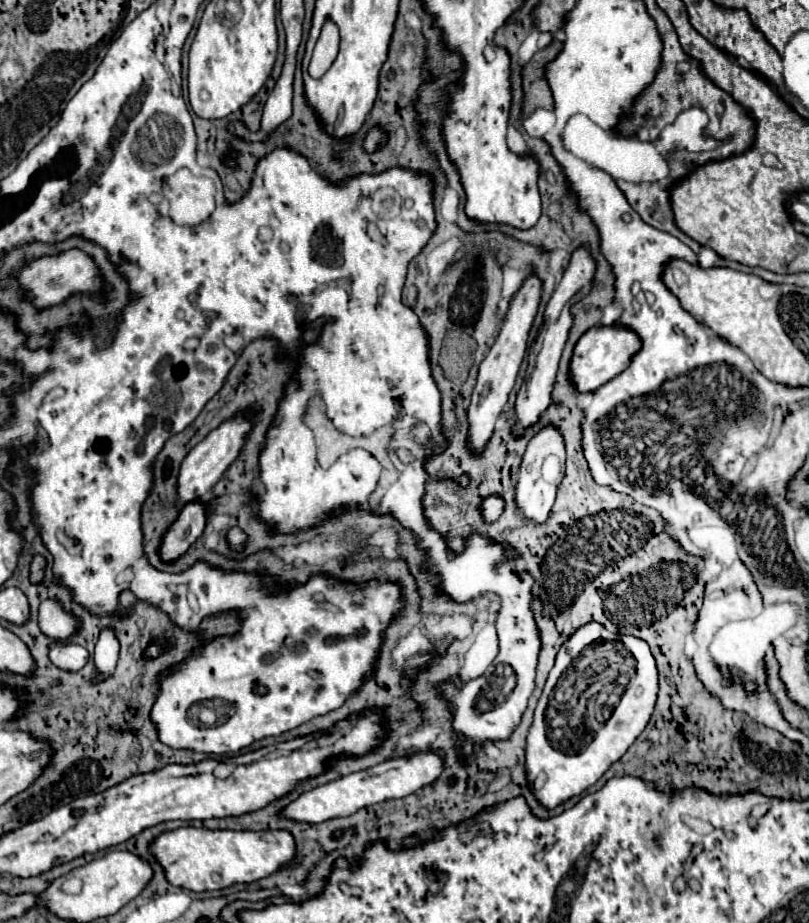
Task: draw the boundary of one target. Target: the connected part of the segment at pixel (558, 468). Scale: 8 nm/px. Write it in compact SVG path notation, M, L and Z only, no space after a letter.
M545 425L539 429L537 435L531 437L527 451L523 455L515 495L519 511L537 523L543 523L553 507L555 491L563 481L563 475L565 475L565 439L561 437L561 429L557 429L555 425Z

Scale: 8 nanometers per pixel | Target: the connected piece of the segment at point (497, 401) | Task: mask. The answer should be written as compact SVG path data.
M529 273L525 277L525 281L517 289L517 293L511 297L509 309L503 315L503 323L501 323L501 329L499 329L495 343L491 345L487 357L479 365L477 387L473 391L473 401L469 407L469 447L473 451L483 451L485 443L493 435L493 425L495 425L503 405L507 403L507 397L509 397L513 385L515 385L521 361L523 361L525 351L527 351L529 331L531 331L533 319L535 319L539 303L541 303L541 287L543 287L543 281L535 273Z

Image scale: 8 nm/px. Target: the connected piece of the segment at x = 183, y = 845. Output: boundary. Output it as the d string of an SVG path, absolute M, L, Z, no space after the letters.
M179 827L165 831L151 843L151 855L163 867L171 885L189 891L215 891L235 883L263 879L295 857L295 839L285 829L275 831L229 831Z

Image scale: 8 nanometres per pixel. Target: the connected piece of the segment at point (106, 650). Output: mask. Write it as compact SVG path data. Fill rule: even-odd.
M105 627L99 631L99 655L95 657L99 679L105 679L113 673L117 657L119 657L119 639L113 627Z

